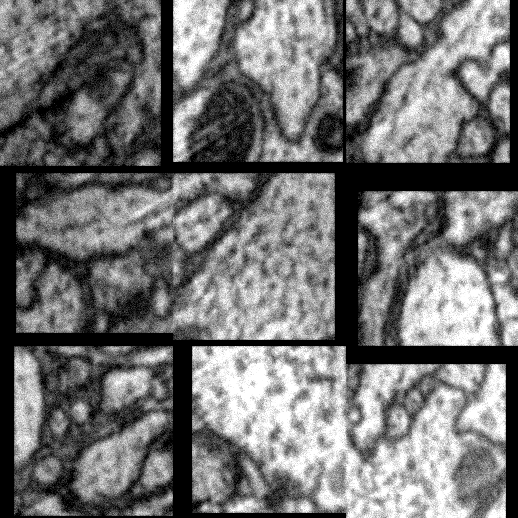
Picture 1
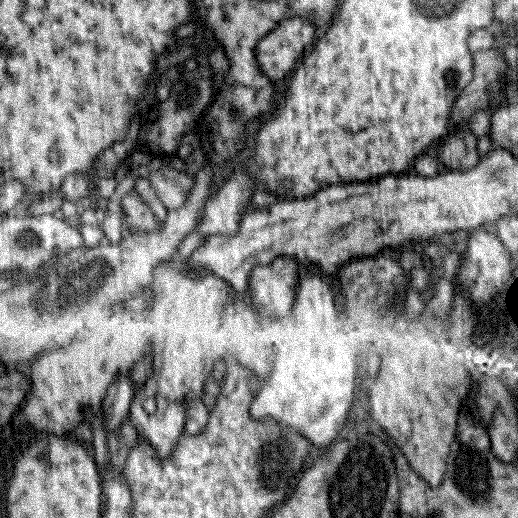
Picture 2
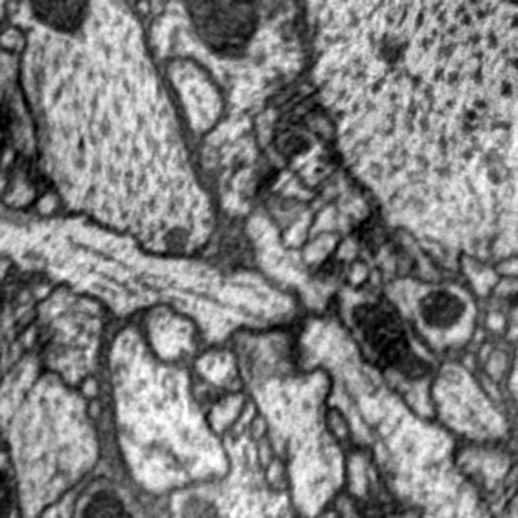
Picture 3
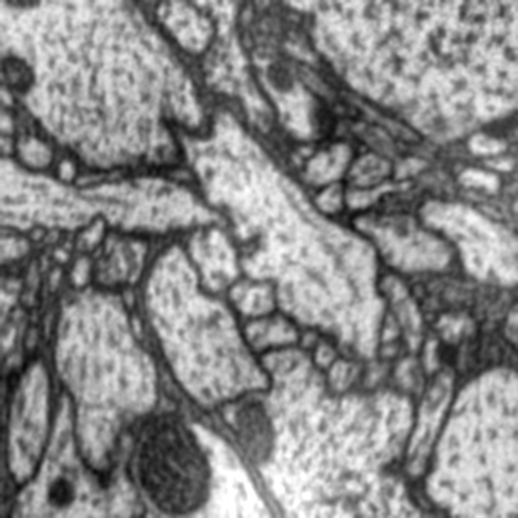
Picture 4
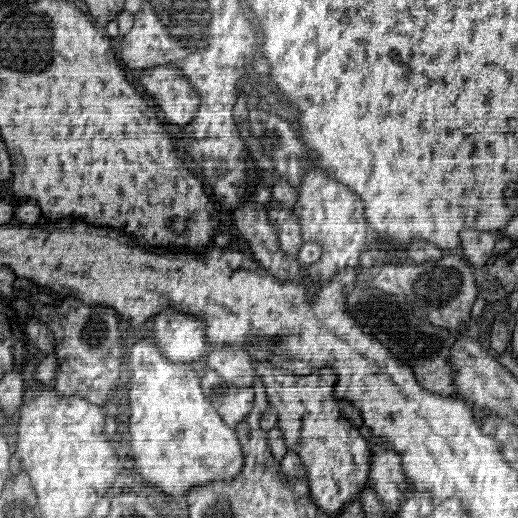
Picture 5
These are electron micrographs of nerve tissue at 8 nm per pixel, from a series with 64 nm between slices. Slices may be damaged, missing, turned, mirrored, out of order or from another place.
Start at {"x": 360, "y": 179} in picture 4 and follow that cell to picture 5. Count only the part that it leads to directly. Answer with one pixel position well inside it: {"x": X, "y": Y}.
{"x": 310, "y": 252}

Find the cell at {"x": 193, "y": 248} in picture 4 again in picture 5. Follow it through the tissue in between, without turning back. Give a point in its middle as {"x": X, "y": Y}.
{"x": 180, "y": 337}

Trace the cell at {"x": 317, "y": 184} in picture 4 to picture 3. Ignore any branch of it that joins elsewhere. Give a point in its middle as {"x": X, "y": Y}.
{"x": 295, "y": 220}

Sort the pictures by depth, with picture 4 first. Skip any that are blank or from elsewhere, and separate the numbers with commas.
4, 1, 2, 3, 5

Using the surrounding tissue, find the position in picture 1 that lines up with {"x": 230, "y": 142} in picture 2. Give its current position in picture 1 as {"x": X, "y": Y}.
{"x": 138, "y": 138}

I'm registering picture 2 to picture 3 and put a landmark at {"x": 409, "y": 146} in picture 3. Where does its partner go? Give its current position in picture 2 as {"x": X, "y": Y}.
{"x": 74, "y": 90}

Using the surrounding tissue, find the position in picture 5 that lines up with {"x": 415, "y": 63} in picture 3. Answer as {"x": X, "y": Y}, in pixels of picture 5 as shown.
{"x": 386, "y": 35}

